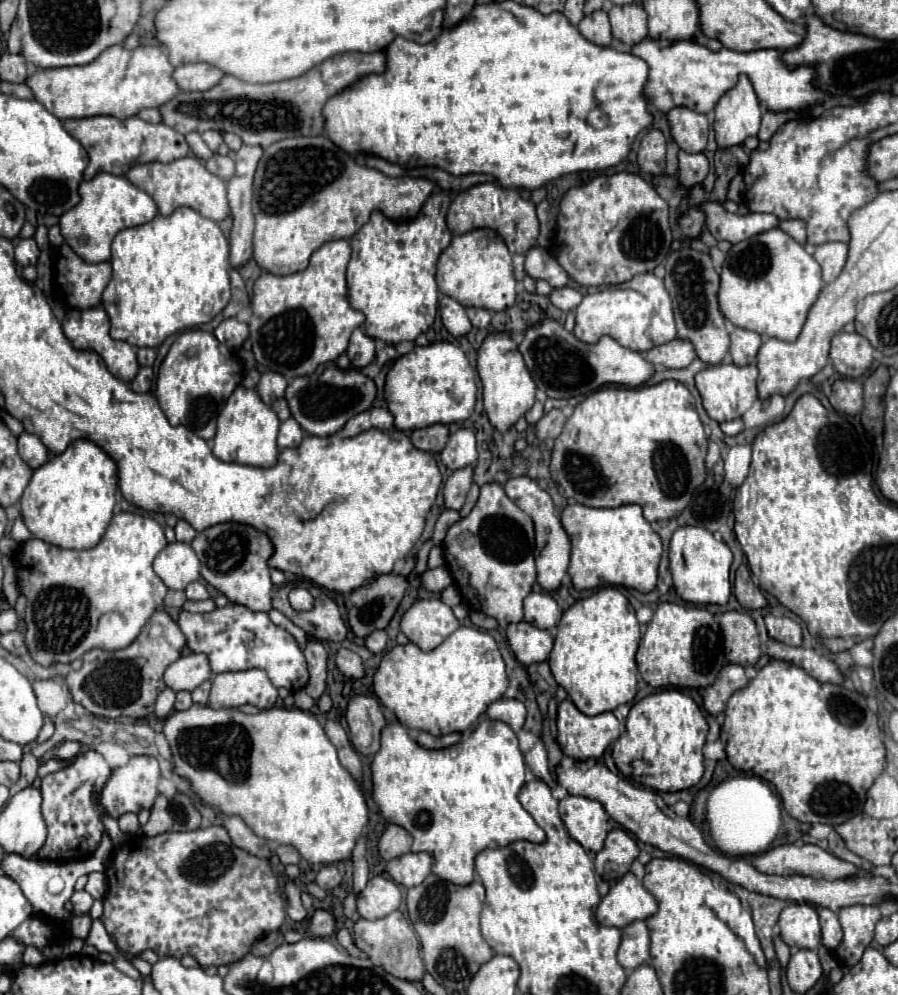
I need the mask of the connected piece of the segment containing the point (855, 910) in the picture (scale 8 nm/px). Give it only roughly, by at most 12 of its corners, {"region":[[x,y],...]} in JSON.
{"region":[[850,905],[838,917],[844,939],[834,953],[852,967],[870,947],[882,913]]}

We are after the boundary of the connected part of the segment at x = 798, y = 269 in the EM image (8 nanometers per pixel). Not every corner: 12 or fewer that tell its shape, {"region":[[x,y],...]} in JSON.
{"region":[[778,227],[732,245],[718,305],[796,341],[824,285]]}

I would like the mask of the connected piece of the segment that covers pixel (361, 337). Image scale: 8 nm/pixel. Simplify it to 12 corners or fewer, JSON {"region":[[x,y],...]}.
{"region":[[358,327],[346,355],[364,369],[374,359],[374,339]]}

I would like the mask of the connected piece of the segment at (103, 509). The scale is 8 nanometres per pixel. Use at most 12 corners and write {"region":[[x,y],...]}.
{"region":[[88,439],[38,467],[20,499],[36,539],[92,549],[116,463]]}

